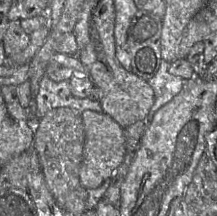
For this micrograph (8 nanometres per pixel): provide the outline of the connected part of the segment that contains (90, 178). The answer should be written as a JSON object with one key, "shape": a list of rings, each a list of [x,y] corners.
{"shape":[[[92,110],[82,112],[85,142],[83,158],[79,170],[79,181],[85,189],[94,189],[110,179],[114,171],[122,163],[126,154],[124,129],[109,115]]]}

